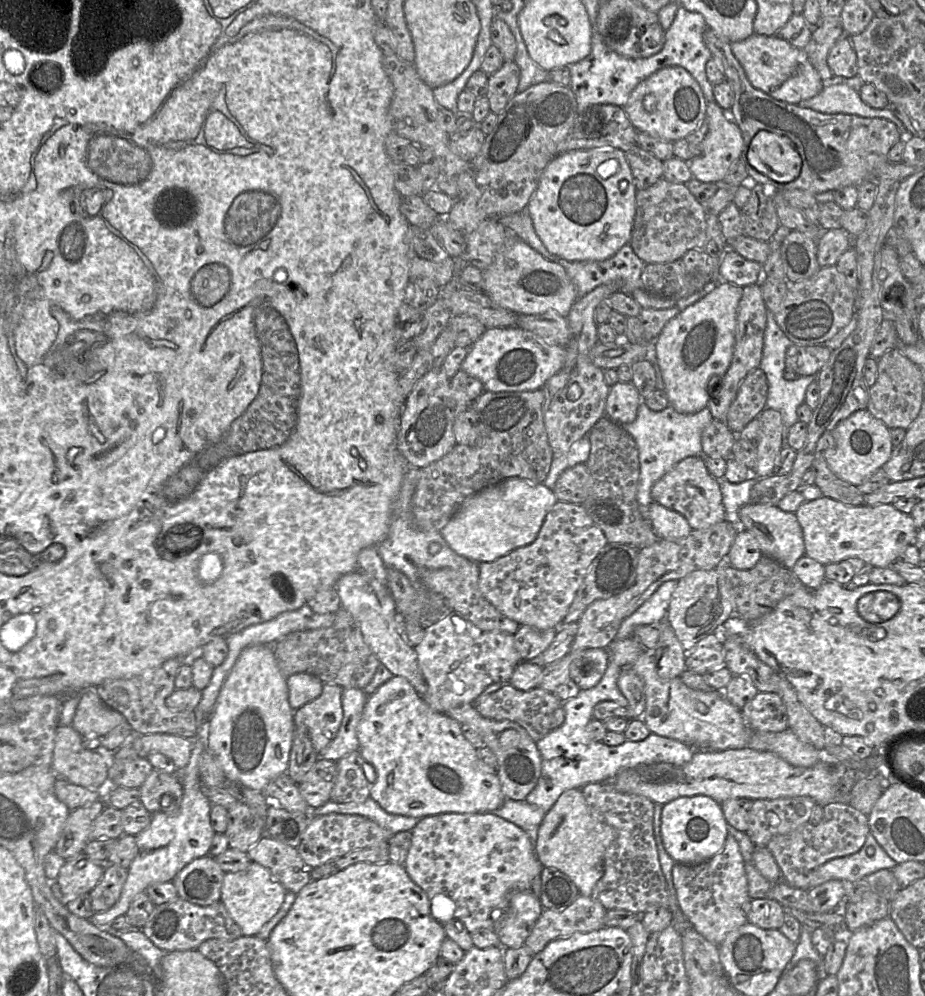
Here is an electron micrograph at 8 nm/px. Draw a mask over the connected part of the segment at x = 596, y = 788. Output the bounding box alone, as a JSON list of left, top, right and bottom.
[581,782,691,931]

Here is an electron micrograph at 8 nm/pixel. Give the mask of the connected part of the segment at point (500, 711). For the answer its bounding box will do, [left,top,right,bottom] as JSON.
[476,684,563,742]

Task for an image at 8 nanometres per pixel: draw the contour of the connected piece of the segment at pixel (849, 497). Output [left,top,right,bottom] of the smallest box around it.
[812,454,864,506]

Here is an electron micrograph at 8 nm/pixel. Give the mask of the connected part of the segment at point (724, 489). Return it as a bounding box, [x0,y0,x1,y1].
[716,471,757,529]

